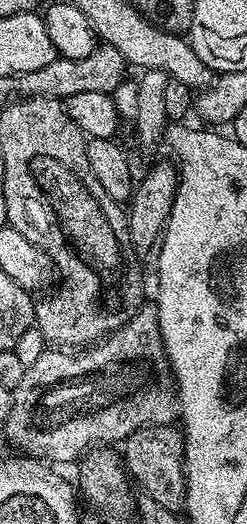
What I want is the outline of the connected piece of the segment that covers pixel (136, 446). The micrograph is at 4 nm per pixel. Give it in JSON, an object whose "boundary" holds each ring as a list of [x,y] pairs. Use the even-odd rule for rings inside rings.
{"boundary":[[[156,425],[137,429],[123,440],[121,458],[128,476],[139,482],[138,490],[142,494],[153,497],[153,501],[162,507],[182,508],[183,492],[187,490],[187,478],[183,476],[183,436],[174,426]]]}

